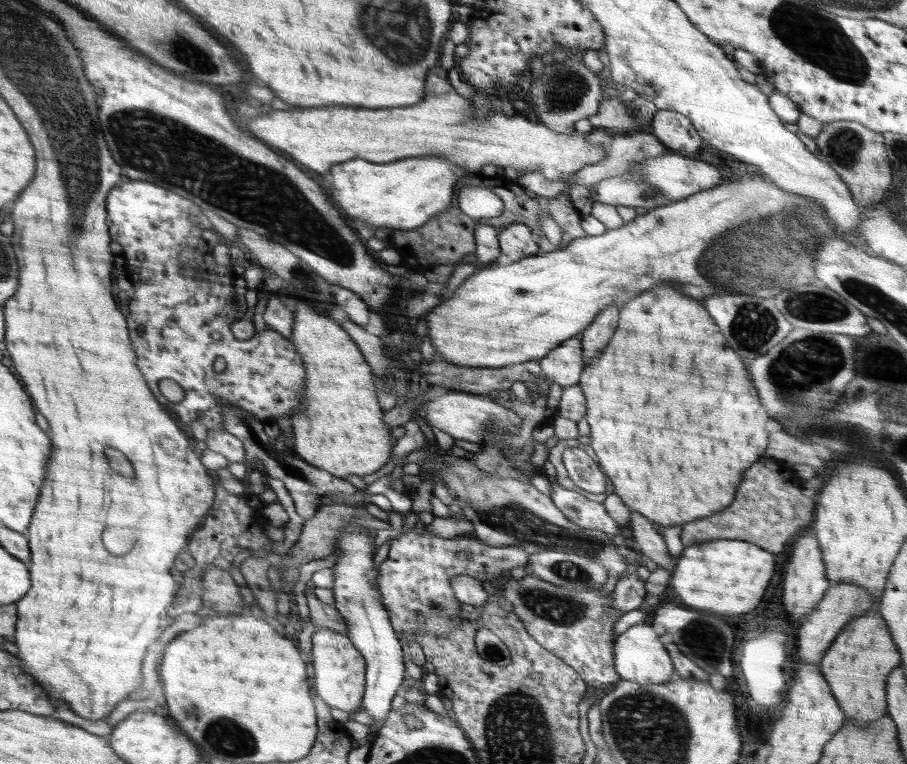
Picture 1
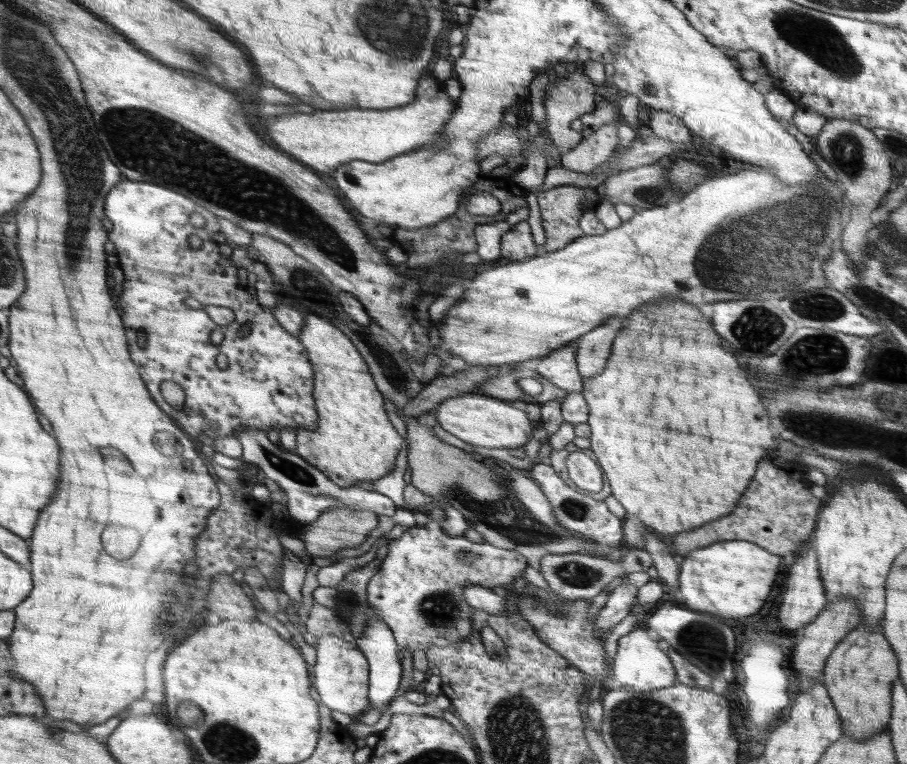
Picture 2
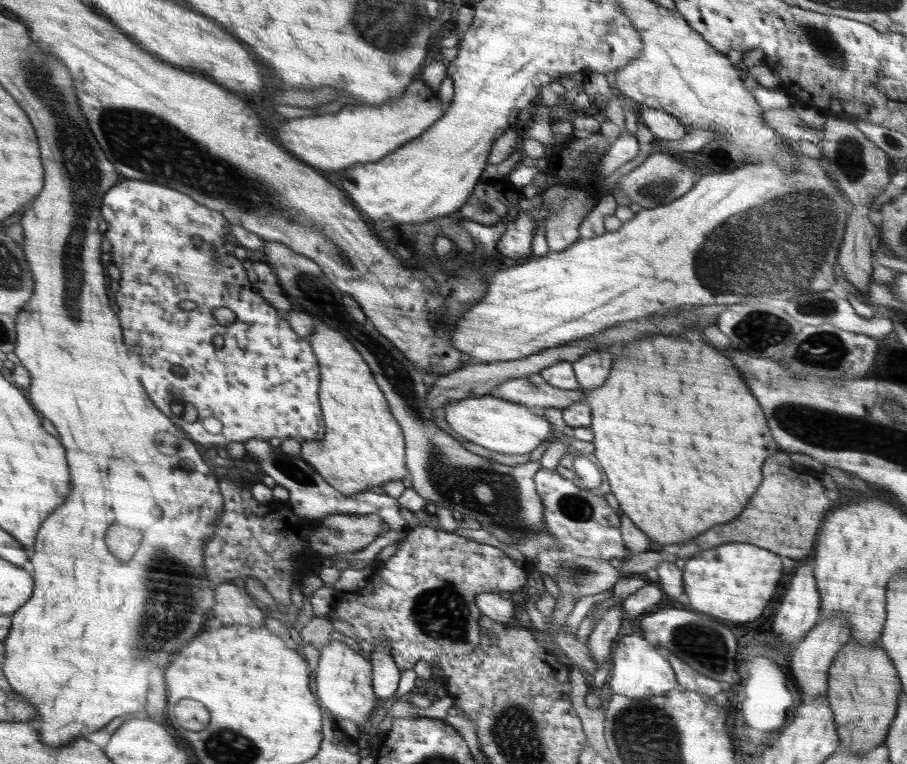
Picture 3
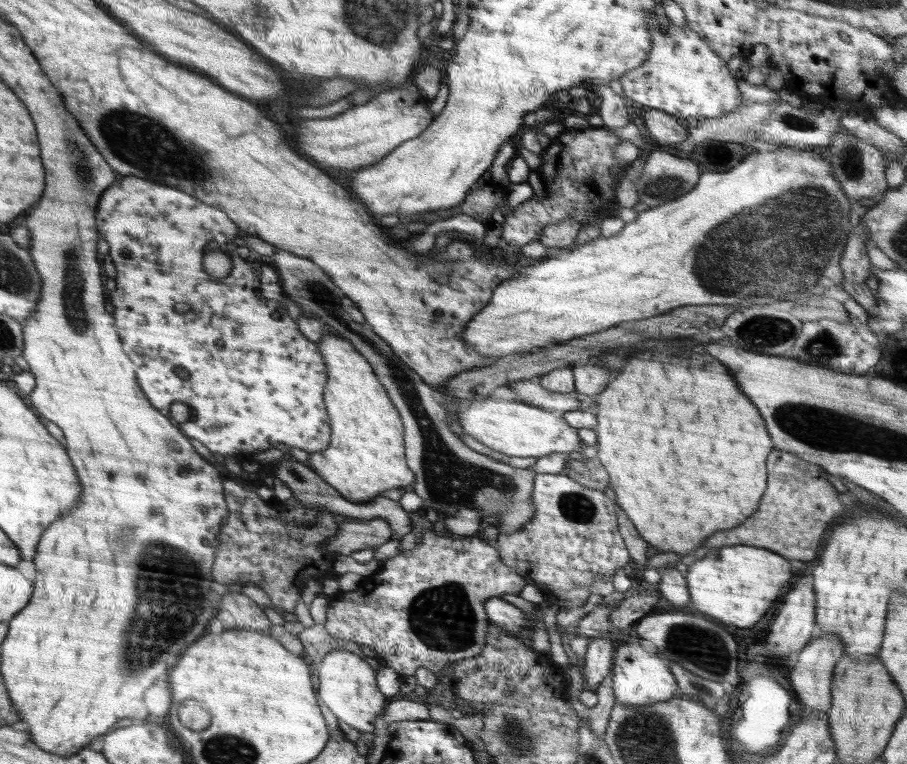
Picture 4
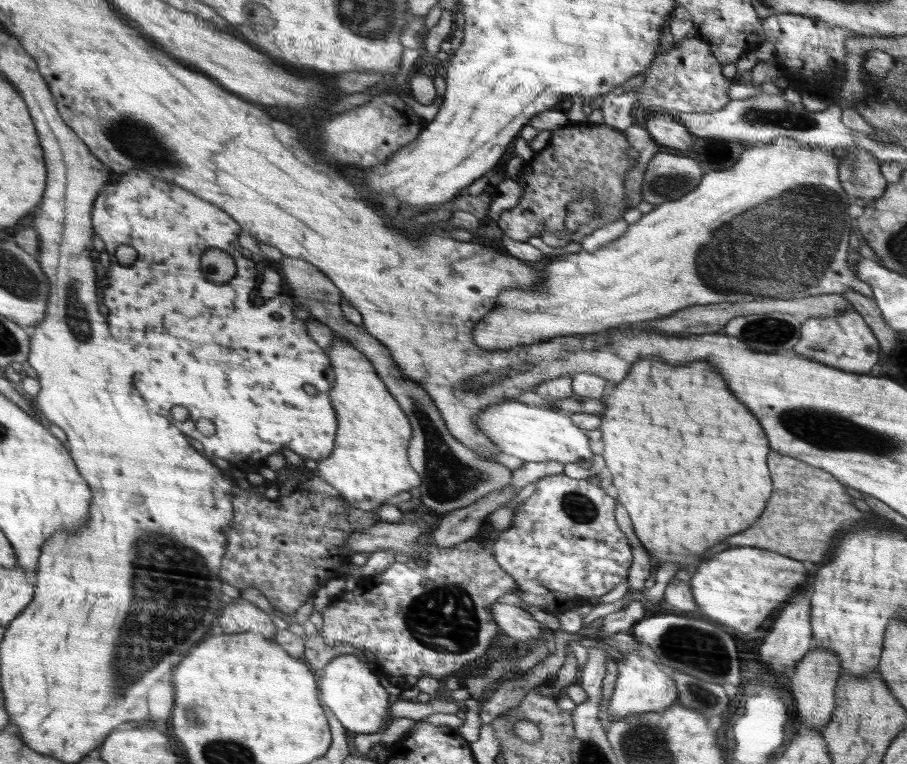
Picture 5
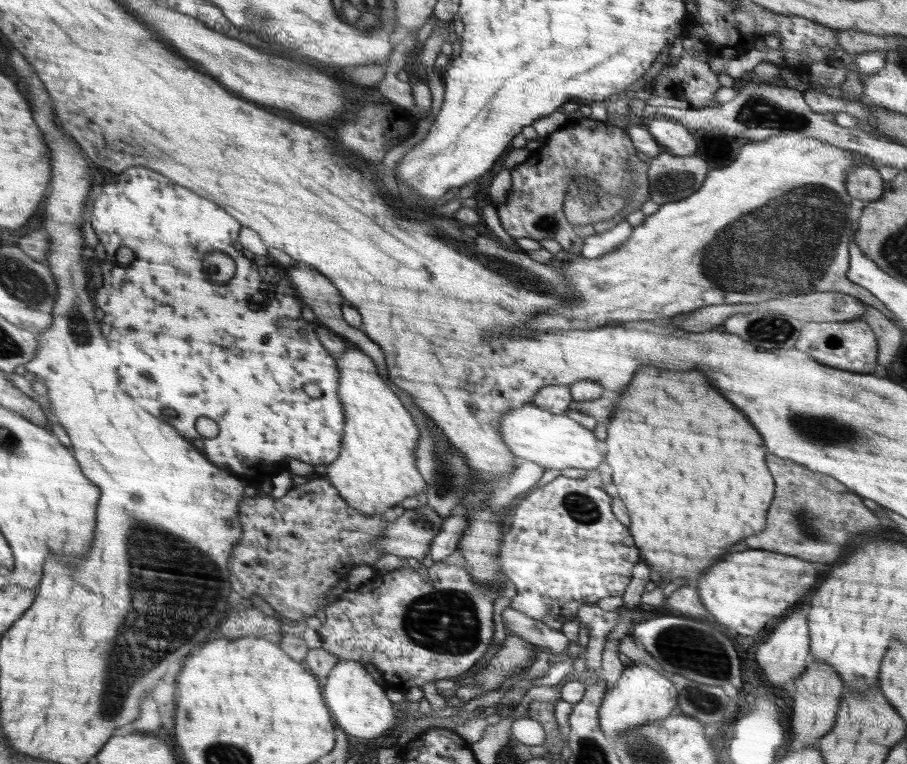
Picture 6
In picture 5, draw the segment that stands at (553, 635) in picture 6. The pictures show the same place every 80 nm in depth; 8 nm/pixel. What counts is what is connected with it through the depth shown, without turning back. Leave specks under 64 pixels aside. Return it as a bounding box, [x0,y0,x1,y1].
[493,604,545,643]

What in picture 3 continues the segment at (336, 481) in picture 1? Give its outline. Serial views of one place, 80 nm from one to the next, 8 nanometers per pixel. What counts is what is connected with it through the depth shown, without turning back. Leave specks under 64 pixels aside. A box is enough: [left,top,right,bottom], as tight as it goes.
[246,440,410,535]

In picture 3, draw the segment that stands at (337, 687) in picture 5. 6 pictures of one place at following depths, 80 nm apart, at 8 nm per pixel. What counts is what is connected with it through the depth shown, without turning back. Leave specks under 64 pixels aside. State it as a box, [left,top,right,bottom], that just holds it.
[315,640,376,732]

